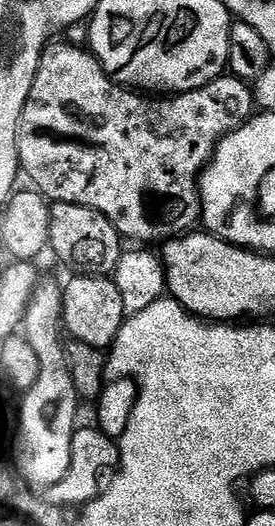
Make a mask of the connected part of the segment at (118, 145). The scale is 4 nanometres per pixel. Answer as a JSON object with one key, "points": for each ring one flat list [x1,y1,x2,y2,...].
{"points":[[60,43,49,46,45,50,43,58,40,59,40,69,36,74,36,81,32,86,32,96,28,99,28,104,24,106,23,126,26,128,26,143,21,146,20,157,25,164,37,167,44,175,49,175,56,182,56,187,61,191,65,200,73,203,84,203,88,207,95,208,96,211,103,212,104,215,118,221,125,236,133,235,136,239,160,239,167,241,191,232,193,228,201,222,202,206,200,204,200,176,204,173,204,168,212,160,212,155,216,152,216,147,234,129,238,129,242,124,248,122,254,114,254,91,245,80,235,77,221,77,213,83,207,83,204,87,199,87,193,91,182,91,173,94,171,97,145,97,139,90,129,89,121,85,106,70,103,62,91,50,83,51,80,47,71,47,68,43]]}

